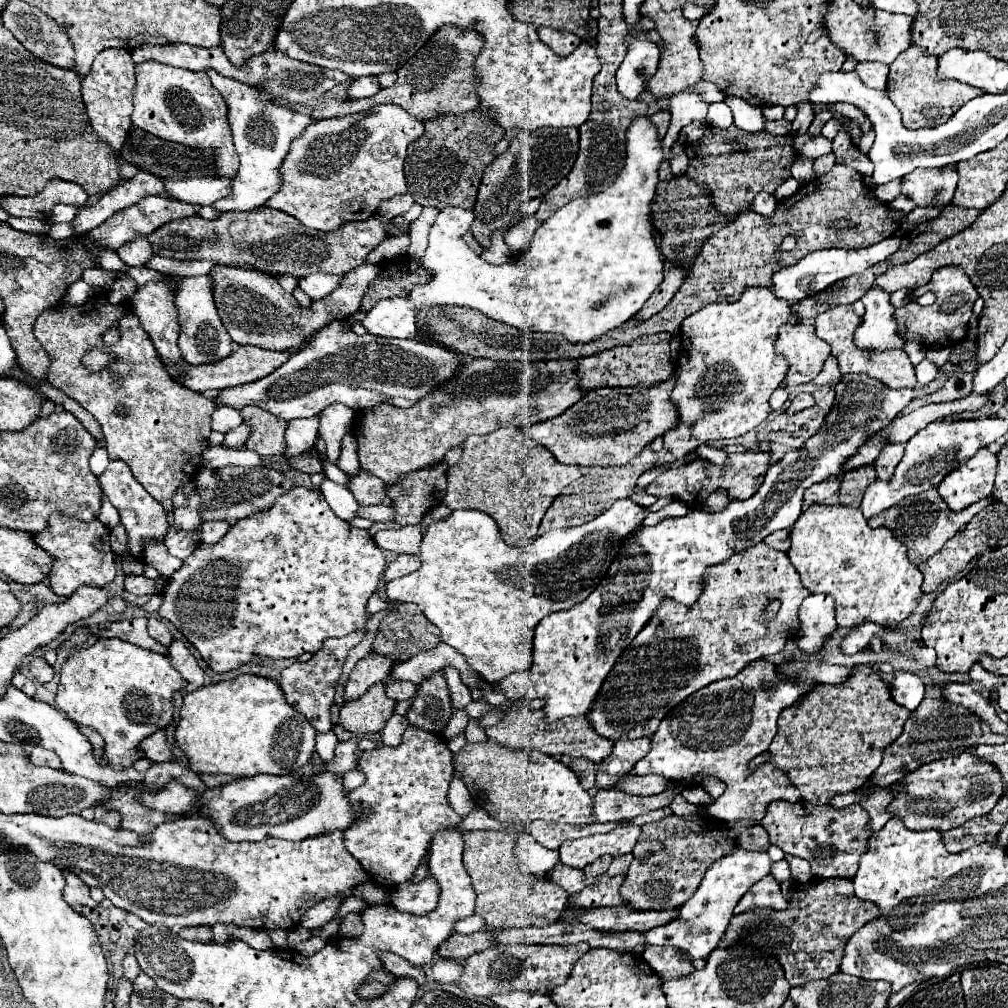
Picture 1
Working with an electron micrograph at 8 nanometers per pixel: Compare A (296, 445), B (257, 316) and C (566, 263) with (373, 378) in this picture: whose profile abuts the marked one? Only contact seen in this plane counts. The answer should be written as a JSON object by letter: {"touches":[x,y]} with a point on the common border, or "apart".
{"A":{"touches":[303,417]},"B":{"touches":[318,330]},"C":{"touches":[389,337]}}

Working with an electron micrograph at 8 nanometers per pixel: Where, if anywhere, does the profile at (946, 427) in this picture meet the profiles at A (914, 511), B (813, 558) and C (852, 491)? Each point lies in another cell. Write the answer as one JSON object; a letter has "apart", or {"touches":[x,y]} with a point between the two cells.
{"A":{"touches":[900,501]},"B":{"touches":[862,513]},"C":{"touches":[863,492]}}

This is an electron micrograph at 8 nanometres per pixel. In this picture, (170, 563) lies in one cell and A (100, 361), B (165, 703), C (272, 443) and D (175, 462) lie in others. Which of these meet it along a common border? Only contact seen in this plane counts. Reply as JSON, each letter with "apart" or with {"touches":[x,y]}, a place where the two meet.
{"A":"apart","B":"apart","C":"apart","D":"apart"}

